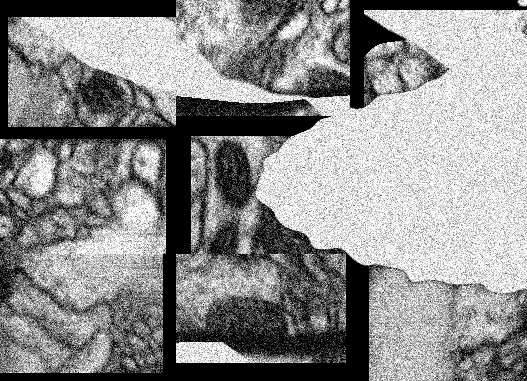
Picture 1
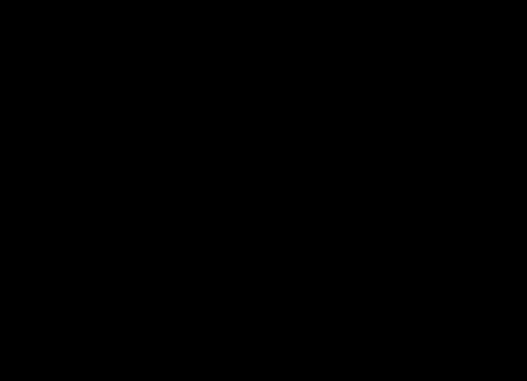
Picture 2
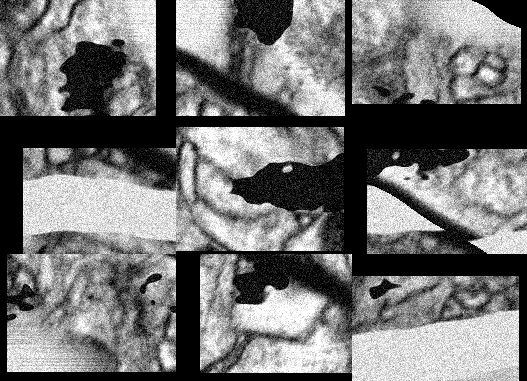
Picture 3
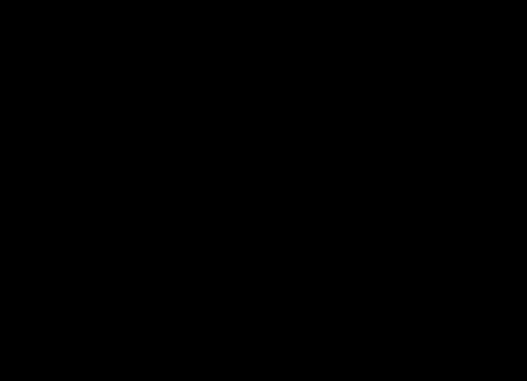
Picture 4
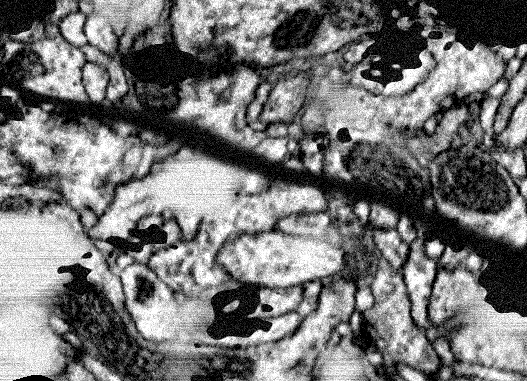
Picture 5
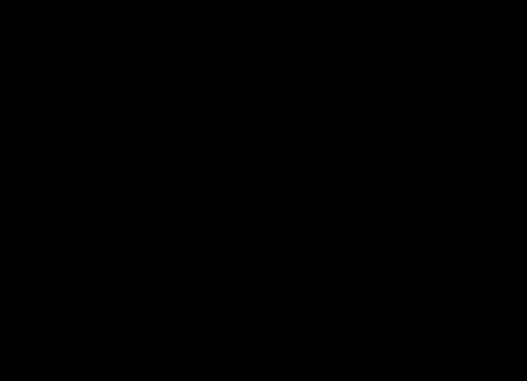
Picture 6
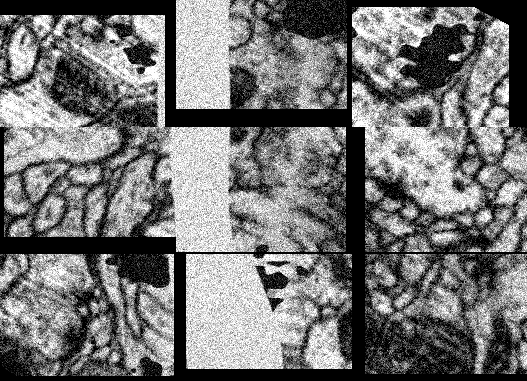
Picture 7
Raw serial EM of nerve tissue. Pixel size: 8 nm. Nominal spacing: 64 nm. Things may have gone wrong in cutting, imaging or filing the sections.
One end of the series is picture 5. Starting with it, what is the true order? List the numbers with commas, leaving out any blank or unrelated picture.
5, 3, 7, 1

